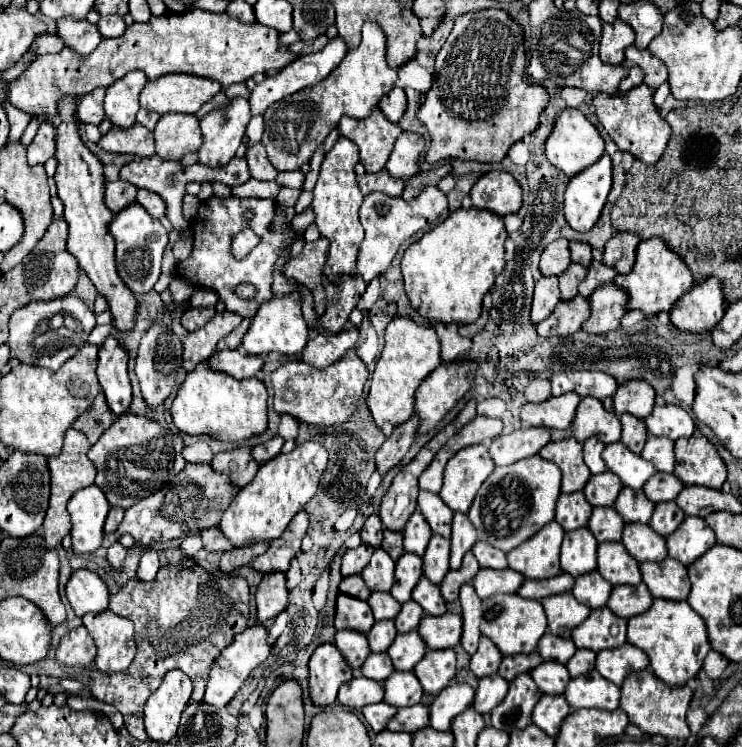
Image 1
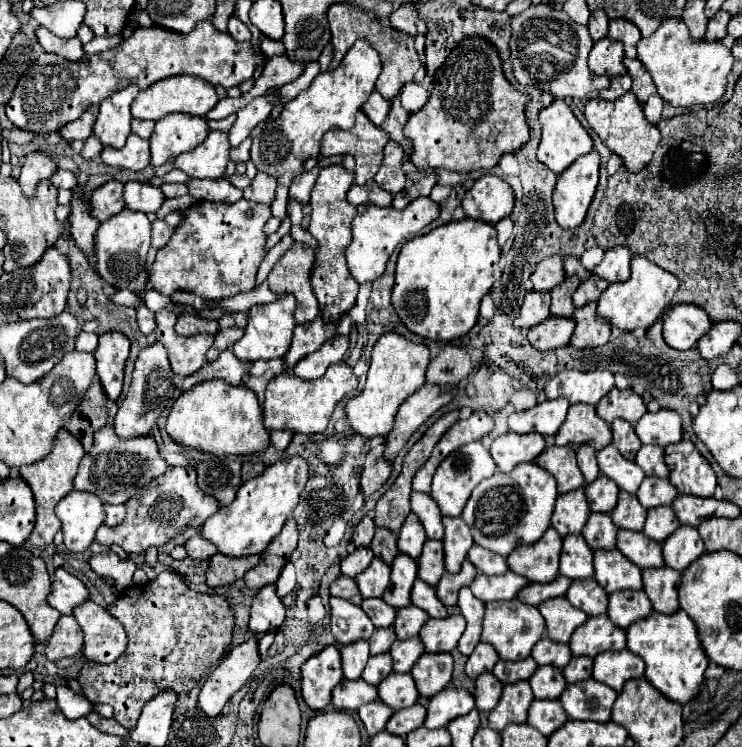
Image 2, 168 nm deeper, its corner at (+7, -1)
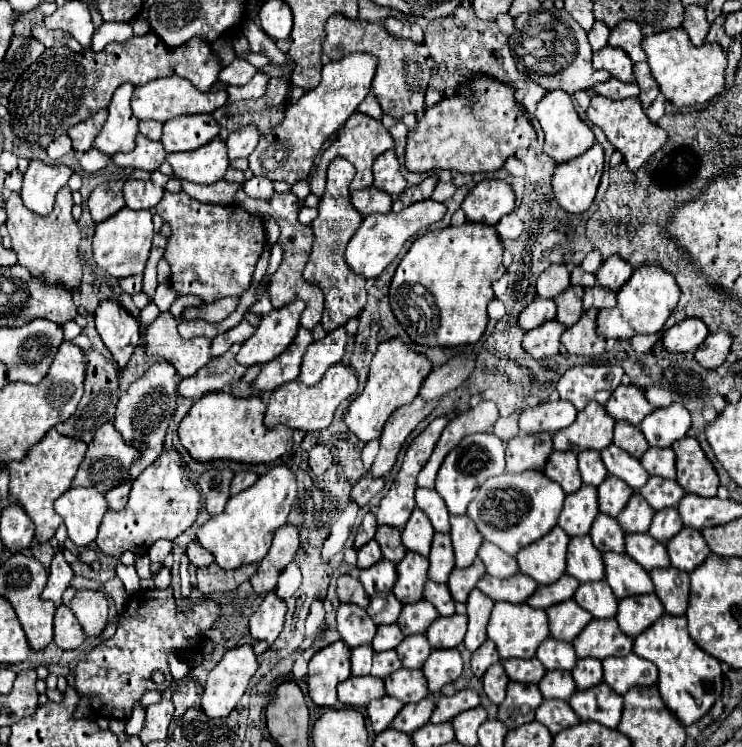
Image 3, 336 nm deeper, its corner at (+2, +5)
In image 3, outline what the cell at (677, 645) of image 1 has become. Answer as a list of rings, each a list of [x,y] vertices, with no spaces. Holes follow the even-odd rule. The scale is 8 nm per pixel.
[[[661,615],[649,629],[645,629],[633,647],[635,655],[651,661],[659,669],[657,689],[667,705],[667,709],[677,717],[683,727],[697,723],[701,717],[709,713],[717,697],[723,691],[723,671],[721,663],[715,657],[709,657],[687,633],[685,617]]]

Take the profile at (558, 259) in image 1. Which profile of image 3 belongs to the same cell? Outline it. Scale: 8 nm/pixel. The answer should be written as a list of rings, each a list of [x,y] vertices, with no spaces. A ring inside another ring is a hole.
[[[551,265],[537,279],[537,295],[545,299],[553,299],[569,287],[569,269],[565,265]]]

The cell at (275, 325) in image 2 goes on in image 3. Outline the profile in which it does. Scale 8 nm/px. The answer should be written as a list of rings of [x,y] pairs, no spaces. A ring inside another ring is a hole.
[[[297,299],[265,315],[257,331],[241,345],[241,351],[235,357],[237,363],[241,363],[243,367],[265,365],[277,355],[281,355],[297,335],[299,317],[303,309],[305,309],[305,303]]]

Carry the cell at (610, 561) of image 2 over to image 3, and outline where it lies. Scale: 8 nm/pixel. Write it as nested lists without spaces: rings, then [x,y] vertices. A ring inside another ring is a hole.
[[[605,553],[605,581],[617,599],[653,593],[651,577],[627,553]]]

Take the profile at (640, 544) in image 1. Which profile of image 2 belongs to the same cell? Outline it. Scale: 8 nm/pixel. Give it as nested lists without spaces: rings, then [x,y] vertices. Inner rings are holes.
[[[618,531],[616,547],[640,569],[648,567],[662,567],[662,547],[654,539],[648,539],[642,531]]]

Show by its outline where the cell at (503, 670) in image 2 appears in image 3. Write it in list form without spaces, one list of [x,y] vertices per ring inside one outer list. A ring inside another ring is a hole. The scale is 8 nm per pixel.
[[[537,657],[533,659],[507,659],[501,661],[509,679],[517,683],[539,683],[541,677],[545,675],[545,667]]]

